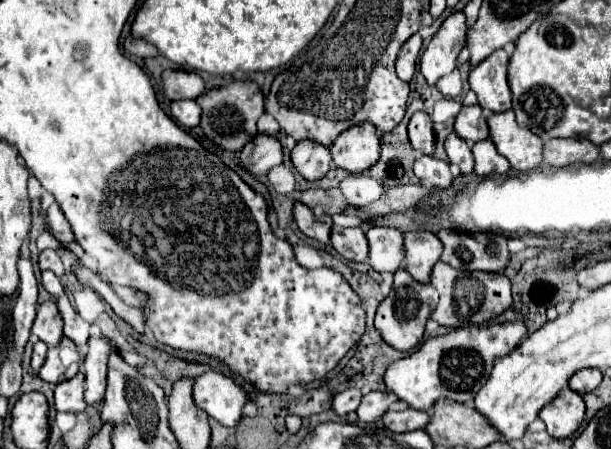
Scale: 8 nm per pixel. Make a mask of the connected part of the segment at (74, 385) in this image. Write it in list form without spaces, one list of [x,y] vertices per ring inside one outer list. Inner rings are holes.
[[[77,374],[71,380],[65,380],[55,386],[55,410],[57,412],[83,412],[87,408],[83,400],[85,376]]]

